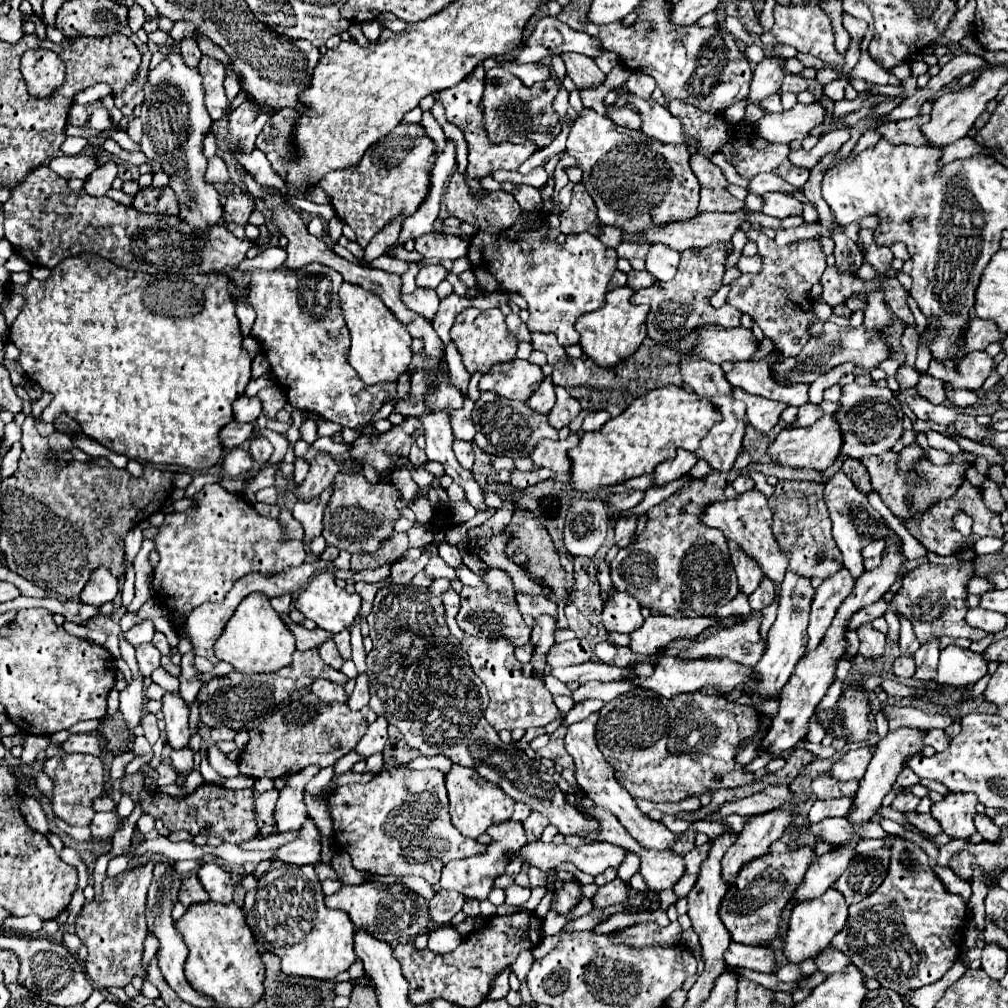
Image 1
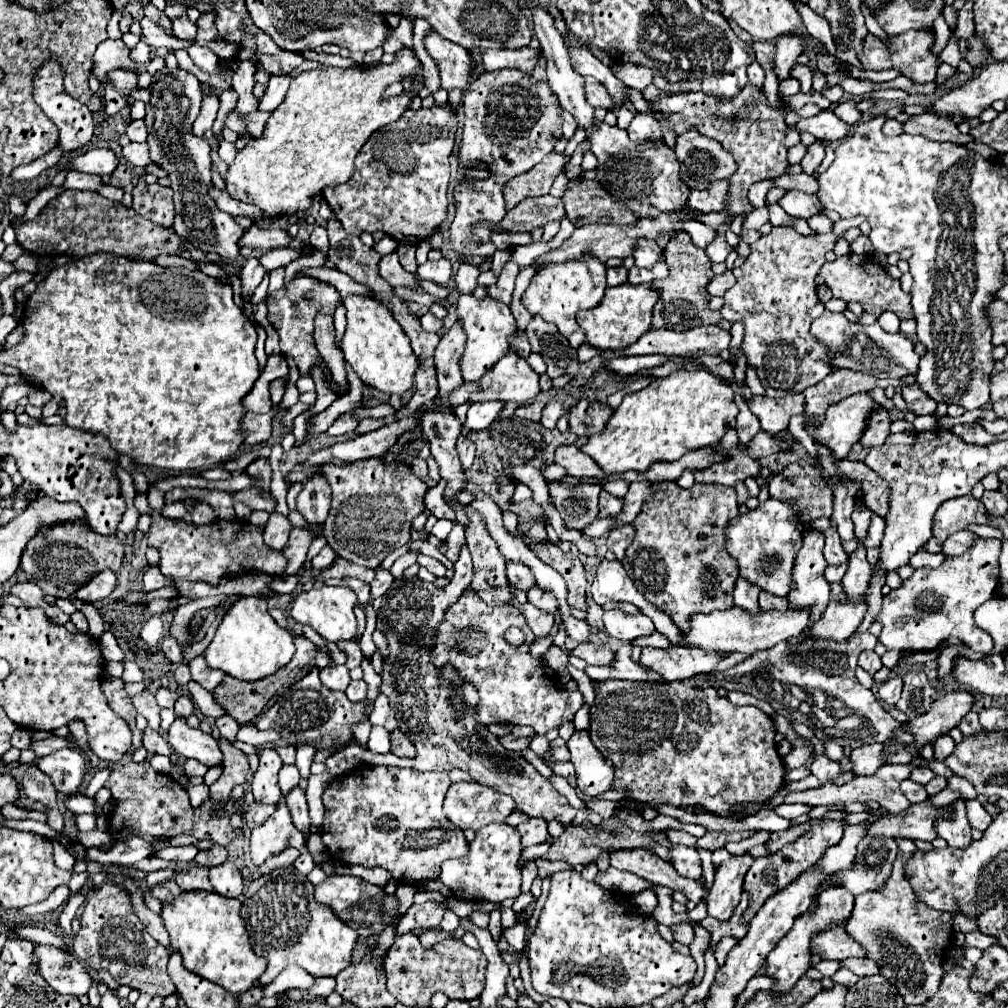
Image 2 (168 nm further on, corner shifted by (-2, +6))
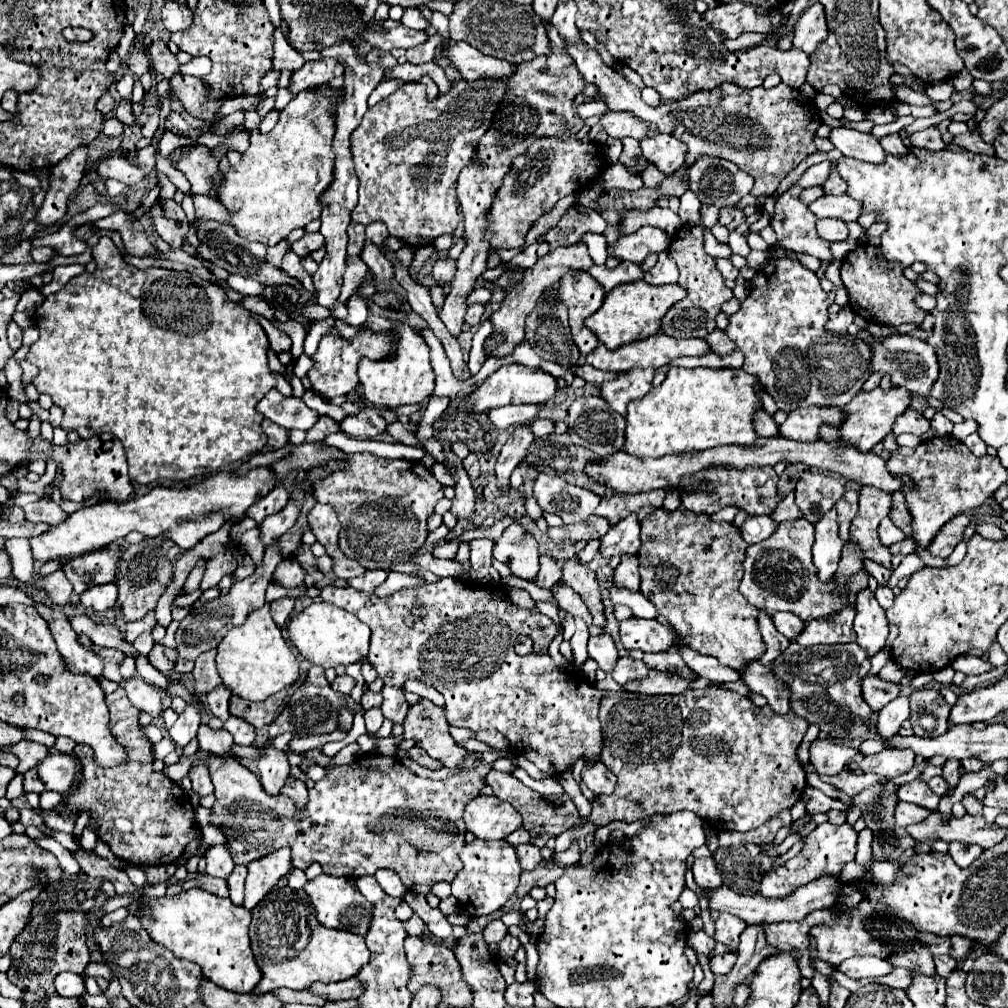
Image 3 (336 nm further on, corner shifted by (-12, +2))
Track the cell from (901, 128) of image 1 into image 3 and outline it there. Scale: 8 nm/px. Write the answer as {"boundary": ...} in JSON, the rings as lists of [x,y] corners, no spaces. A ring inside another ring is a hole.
{"boundary":[[[970,131],[964,133],[964,135],[958,135],[954,139],[954,143],[964,147],[964,149],[968,149],[968,151],[972,151],[972,153],[978,153],[978,155],[996,155],[994,145],[988,145],[986,141],[982,141],[978,135],[974,135]]]}

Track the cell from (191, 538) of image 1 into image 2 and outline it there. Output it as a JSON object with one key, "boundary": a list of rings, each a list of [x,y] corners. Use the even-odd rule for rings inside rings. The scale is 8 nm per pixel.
{"boundary":[[[154,485],[150,487],[148,503],[152,507],[152,527],[148,531],[148,545],[160,551],[162,557],[160,571],[164,577],[172,581],[176,579],[204,581],[212,587],[218,587],[218,583],[224,577],[240,575],[248,571],[258,571],[272,577],[284,575],[286,557],[282,557],[282,551],[270,549],[262,541],[264,527],[240,519],[216,519],[206,525],[194,525],[194,523],[186,523],[184,519],[164,517],[162,515],[162,509],[166,505],[164,495]]]}

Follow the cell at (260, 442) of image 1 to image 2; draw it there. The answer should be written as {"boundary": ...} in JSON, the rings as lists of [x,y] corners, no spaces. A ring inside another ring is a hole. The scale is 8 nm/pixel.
{"boundary":[[[260,457],[256,461],[252,461],[246,469],[250,475],[260,477],[258,487],[262,487],[264,491],[270,491],[270,477],[272,477],[272,469],[270,469],[270,461],[266,457]]]}

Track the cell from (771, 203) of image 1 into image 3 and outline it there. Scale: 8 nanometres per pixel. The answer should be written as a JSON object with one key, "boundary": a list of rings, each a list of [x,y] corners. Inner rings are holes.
{"boundary":[[[822,195],[814,203],[808,205],[810,211],[822,219],[822,217],[836,217],[842,221],[858,221],[860,217],[860,201],[846,197],[846,195]]]}

